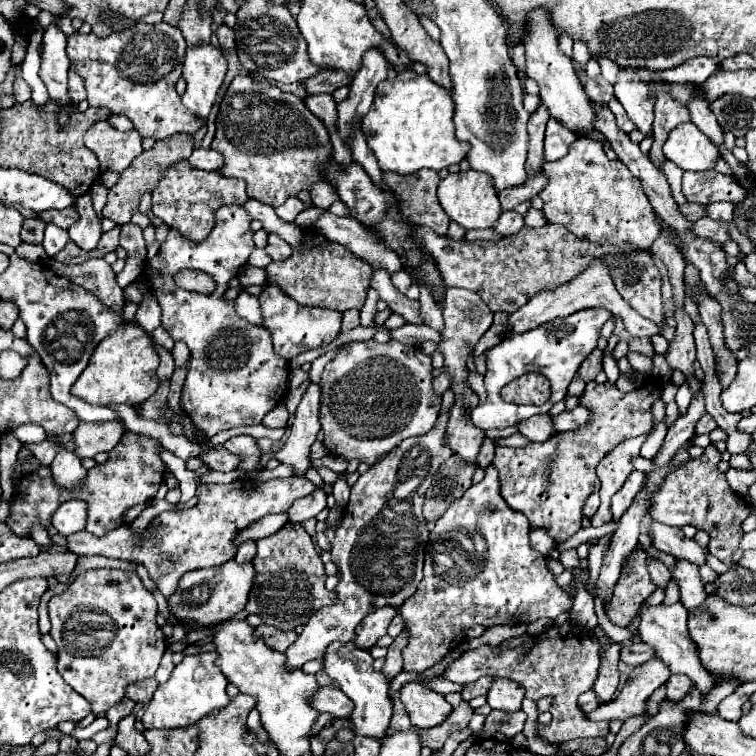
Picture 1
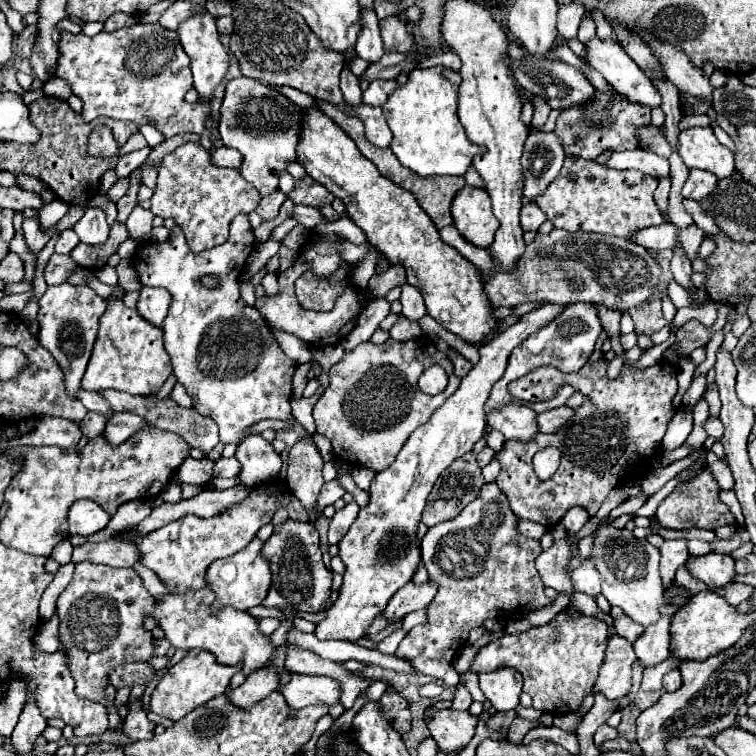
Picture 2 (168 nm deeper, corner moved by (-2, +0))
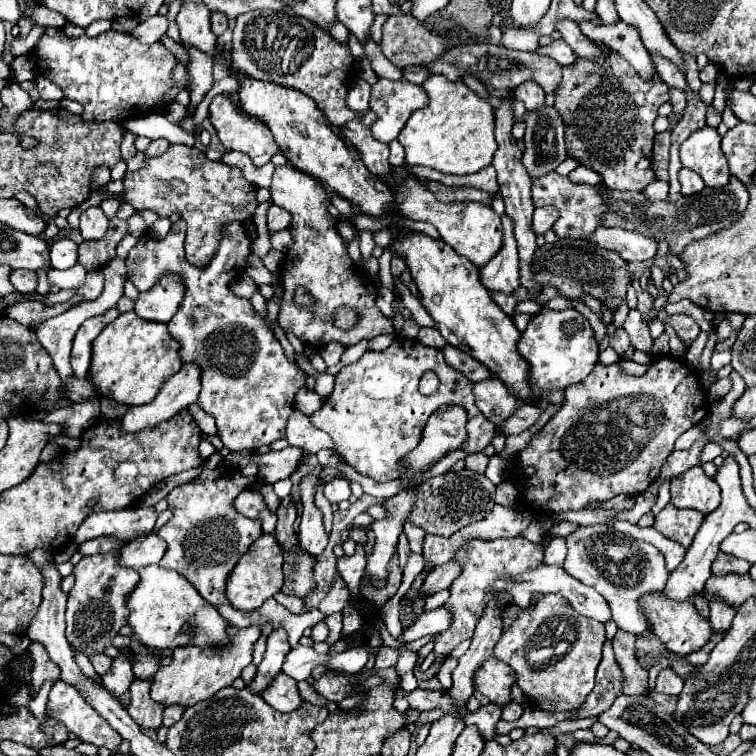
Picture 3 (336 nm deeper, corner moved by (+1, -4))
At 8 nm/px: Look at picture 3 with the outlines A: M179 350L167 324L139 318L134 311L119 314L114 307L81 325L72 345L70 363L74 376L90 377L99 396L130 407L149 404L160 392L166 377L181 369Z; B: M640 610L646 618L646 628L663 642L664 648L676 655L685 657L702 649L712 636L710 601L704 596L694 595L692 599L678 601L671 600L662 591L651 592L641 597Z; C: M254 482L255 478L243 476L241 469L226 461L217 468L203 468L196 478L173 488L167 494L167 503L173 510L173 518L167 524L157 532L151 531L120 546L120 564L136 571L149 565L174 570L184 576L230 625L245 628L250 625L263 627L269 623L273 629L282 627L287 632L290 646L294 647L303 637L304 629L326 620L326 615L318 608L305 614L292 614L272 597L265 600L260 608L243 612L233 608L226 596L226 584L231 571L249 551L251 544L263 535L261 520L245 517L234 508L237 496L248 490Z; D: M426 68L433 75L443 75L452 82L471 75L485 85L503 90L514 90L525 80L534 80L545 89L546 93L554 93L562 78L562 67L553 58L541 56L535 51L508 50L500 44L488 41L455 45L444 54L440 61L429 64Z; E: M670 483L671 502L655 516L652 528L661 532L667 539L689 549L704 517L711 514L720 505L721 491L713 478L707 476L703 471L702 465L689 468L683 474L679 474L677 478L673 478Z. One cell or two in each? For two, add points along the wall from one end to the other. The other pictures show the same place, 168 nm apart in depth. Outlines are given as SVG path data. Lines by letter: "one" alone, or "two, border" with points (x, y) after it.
A: two, border (119, 315), (110, 321), (91, 343), (89, 375)
B: two, border (692, 599), (694, 608), (708, 621)
C: two, border (155, 533), (167, 545), (158, 564)
D: one
E: two, border (670, 502), (674, 507), (691, 508), (699, 511), (704, 516)

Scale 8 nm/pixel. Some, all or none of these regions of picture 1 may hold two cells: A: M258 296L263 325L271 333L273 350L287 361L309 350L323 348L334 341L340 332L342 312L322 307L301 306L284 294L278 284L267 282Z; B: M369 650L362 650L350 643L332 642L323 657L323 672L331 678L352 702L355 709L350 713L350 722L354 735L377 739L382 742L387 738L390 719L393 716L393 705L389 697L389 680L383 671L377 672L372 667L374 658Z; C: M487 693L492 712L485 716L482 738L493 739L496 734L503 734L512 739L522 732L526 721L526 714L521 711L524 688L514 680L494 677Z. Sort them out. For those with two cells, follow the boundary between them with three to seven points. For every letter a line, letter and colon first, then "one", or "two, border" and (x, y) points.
A: one
B: one
C: two, border (492, 709), (495, 708), (505, 712), (520, 711)

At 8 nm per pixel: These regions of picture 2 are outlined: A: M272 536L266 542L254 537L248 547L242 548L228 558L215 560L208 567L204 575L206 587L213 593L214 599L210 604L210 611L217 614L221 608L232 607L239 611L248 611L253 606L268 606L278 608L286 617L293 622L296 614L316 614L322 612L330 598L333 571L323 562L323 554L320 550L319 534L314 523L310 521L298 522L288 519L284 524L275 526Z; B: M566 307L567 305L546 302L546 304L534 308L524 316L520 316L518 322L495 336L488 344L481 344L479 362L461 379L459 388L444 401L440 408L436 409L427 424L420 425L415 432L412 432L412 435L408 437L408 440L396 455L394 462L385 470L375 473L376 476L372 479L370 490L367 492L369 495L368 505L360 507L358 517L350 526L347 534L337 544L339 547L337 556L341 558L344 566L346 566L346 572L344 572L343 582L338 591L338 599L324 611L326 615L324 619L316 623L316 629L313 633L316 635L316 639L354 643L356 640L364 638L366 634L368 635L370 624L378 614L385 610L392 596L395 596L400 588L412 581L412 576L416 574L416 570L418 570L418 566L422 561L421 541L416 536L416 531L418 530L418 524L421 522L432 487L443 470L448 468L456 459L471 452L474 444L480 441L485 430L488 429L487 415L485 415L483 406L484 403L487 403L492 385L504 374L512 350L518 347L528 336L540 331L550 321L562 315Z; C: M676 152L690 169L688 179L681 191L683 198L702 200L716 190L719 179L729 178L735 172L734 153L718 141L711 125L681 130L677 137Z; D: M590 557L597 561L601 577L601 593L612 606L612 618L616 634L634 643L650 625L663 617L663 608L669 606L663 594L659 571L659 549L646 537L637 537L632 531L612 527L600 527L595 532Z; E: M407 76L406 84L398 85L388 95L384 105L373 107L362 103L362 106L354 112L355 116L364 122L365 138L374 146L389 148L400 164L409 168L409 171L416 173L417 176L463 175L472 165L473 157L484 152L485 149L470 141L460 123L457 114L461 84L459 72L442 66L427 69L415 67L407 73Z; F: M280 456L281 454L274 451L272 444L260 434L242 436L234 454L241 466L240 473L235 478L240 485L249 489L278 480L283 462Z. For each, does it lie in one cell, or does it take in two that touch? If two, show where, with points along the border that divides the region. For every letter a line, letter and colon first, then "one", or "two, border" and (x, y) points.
A: two, border (263, 543), (260, 551), (269, 567), (271, 581), (261, 603)
B: one
C: two, border (690, 169), (706, 169), (718, 179)
D: two, border (612, 607), (618, 606), (644, 629)
E: two, border (381, 107), (385, 123), (392, 134), (388, 144), (389, 147)
F: one

